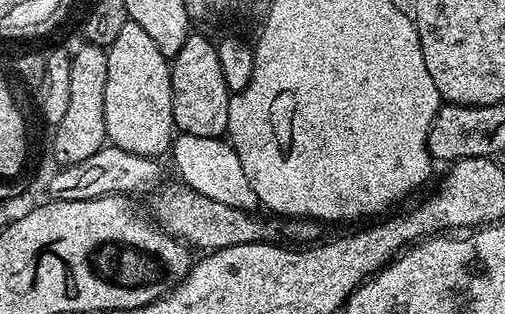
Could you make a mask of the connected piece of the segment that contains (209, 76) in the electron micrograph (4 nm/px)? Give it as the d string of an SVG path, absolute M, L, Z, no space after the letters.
M191 33L180 53L170 63L172 85L172 117L175 128L183 135L221 139L228 129L228 105L231 92L220 69L220 57L215 40Z

